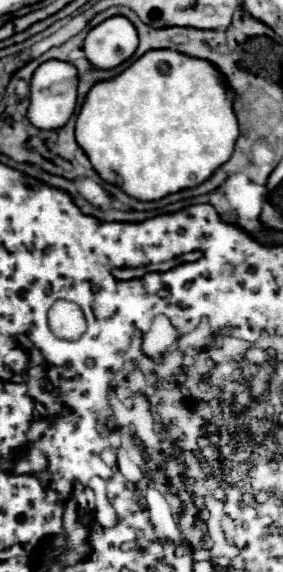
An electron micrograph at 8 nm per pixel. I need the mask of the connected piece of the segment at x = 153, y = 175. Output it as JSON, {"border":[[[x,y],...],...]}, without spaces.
{"border":[[[151,50],[119,76],[97,82],[89,90],[77,116],[75,138],[105,182],[119,184],[123,192],[137,200],[159,200],[183,188],[199,186],[231,158],[239,136],[233,98],[235,92],[229,88],[225,76],[209,60],[175,50]]]}

